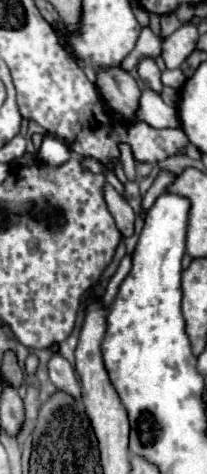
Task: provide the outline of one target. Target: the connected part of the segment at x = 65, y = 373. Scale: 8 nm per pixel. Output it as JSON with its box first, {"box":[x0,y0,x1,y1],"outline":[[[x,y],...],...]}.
{"box":[48,354,80,400],"outline":[[[54,354],[52,360],[48,362],[48,372],[50,372],[50,380],[58,390],[68,392],[70,396],[76,396],[76,400],[80,400],[80,384],[76,382],[74,368],[66,358],[62,358],[60,354]]]}

